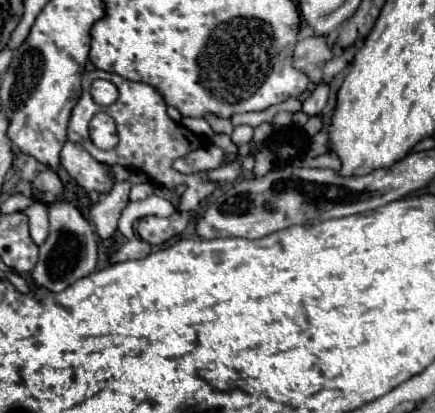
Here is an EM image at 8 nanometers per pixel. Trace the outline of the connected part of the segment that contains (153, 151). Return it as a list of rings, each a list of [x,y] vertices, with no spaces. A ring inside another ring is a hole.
[[[96,69],[92,73],[82,75],[82,97],[78,99],[76,107],[72,109],[72,117],[70,117],[70,125],[68,125],[68,141],[76,141],[76,143],[84,145],[84,149],[100,163],[106,163],[106,165],[118,163],[118,165],[128,167],[130,171],[142,171],[142,173],[148,175],[150,183],[160,185],[168,191],[174,191],[180,183],[186,183],[188,189],[178,197],[178,209],[180,211],[198,211],[200,203],[206,197],[210,197],[214,193],[214,189],[218,187],[216,181],[208,179],[208,171],[198,171],[198,173],[184,175],[184,173],[180,173],[172,167],[174,159],[186,157],[192,151],[192,143],[186,137],[184,127],[180,127],[176,121],[172,121],[168,117],[166,103],[160,97],[160,93],[154,87],[146,85],[146,83],[134,83],[134,81],[122,79],[120,75],[114,75],[114,73],[108,73],[108,71]],[[94,79],[108,79],[118,87],[116,103],[112,103],[108,107],[100,107],[98,103],[94,103],[92,95],[90,95],[90,85],[92,85]],[[98,111],[108,113],[116,121],[116,127],[118,127],[120,143],[110,151],[98,149],[90,141],[90,135],[88,135],[88,123]]]

